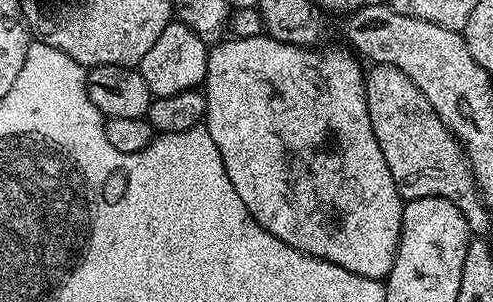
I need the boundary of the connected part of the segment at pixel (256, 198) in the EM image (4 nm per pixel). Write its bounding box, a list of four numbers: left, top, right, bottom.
[202,35,405,281]

